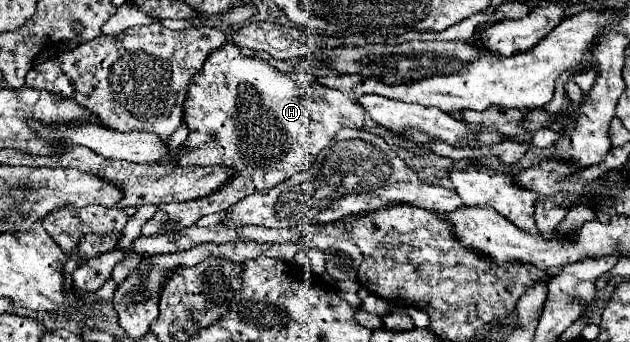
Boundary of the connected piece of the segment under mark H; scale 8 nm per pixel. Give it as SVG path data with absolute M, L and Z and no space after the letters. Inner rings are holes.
M233 43L219 47L207 57L207 61L203 63L203 69L199 71L199 75L195 75L195 79L191 81L191 87L187 87L183 109L185 109L185 125L189 127L189 137L183 143L183 155L179 155L179 165L181 167L225 165L235 171L235 179L231 179L227 187L219 187L215 195L193 199L191 203L161 205L159 209L167 213L167 219L173 223L179 223L179 227L189 227L197 219L209 213L223 211L255 191L277 187L297 171L311 167L317 153L329 145L329 141L339 129L343 127L363 129L365 125L363 107L351 97L343 95L341 91L319 85L313 73L311 75L281 73L263 59L241 55L239 47Z

